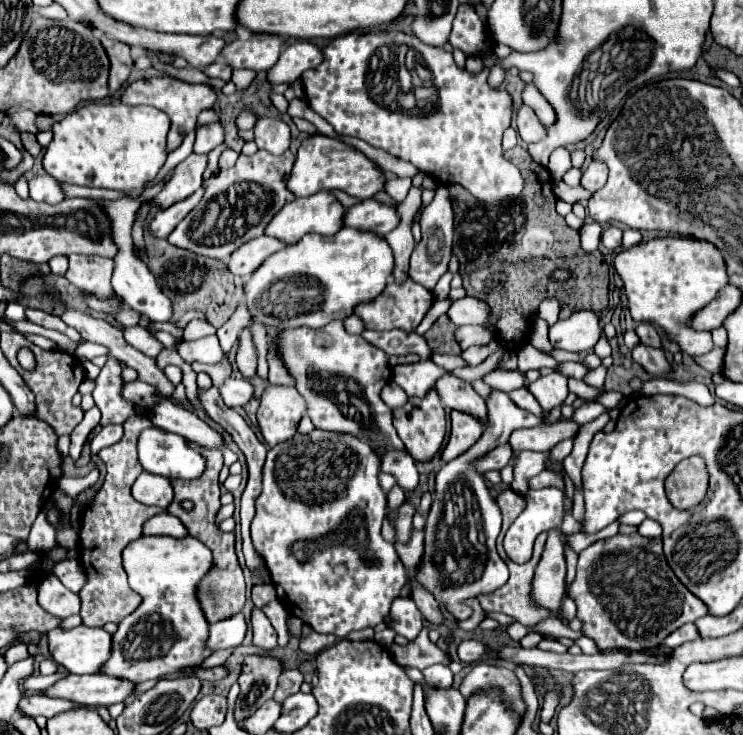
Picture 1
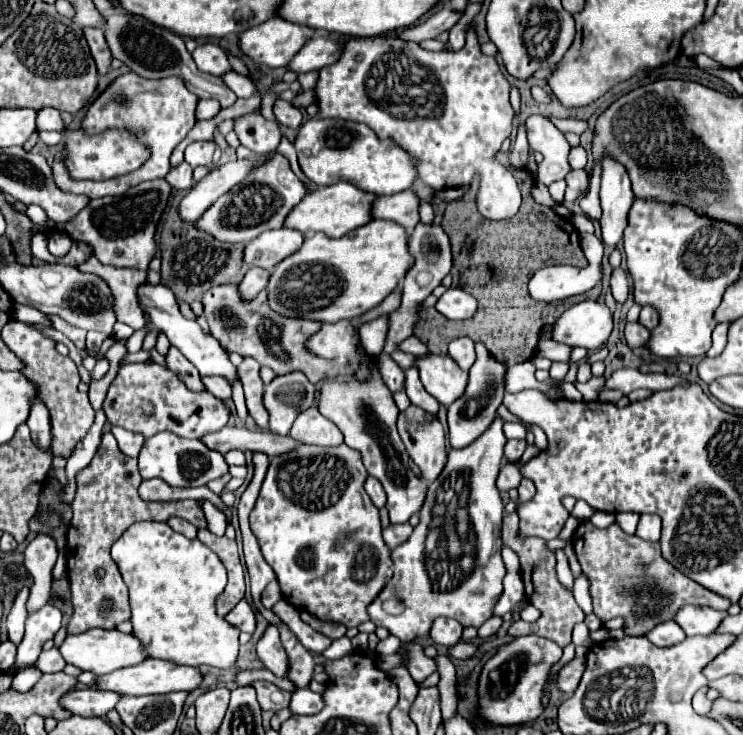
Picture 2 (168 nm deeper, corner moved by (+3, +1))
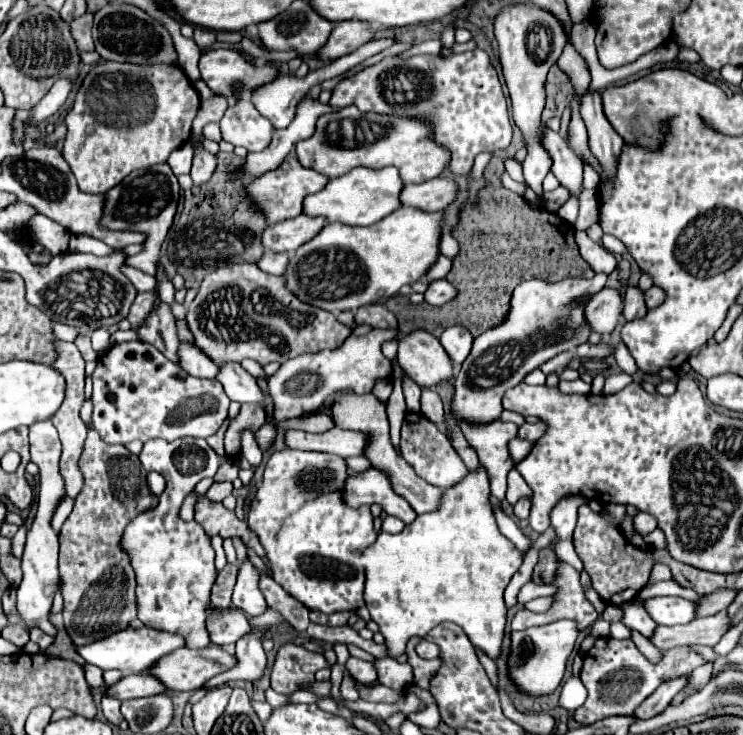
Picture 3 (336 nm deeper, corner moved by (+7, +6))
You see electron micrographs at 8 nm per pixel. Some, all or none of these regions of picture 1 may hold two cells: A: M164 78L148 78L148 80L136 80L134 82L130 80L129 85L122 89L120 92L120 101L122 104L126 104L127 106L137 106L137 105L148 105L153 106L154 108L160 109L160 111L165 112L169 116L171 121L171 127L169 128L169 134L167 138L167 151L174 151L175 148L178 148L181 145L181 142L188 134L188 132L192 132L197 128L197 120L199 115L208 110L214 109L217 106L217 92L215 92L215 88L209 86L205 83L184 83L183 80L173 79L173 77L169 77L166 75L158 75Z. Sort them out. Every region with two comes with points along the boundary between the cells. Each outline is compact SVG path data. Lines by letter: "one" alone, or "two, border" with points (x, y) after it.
A: one

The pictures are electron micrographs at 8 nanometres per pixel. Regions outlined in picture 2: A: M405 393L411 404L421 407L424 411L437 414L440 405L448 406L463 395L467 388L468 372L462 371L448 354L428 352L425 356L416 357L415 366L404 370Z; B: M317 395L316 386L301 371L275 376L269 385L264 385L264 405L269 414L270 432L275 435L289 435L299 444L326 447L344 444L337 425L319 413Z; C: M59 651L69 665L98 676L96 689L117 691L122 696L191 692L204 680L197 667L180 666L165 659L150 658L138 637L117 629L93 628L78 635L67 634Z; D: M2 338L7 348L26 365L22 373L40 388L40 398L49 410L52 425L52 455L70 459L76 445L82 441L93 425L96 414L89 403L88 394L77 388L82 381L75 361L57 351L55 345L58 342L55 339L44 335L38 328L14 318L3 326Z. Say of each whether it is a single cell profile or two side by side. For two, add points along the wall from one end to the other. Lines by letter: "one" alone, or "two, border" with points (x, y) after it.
A: two, border (415, 365), (421, 384), (440, 404)
B: two, border (316, 403), (303, 410), (297, 416), (290, 426), (289, 434)
C: two, border (149, 658), (147, 657), (136, 664), (124, 666), (110, 673), (98, 676)
D: one

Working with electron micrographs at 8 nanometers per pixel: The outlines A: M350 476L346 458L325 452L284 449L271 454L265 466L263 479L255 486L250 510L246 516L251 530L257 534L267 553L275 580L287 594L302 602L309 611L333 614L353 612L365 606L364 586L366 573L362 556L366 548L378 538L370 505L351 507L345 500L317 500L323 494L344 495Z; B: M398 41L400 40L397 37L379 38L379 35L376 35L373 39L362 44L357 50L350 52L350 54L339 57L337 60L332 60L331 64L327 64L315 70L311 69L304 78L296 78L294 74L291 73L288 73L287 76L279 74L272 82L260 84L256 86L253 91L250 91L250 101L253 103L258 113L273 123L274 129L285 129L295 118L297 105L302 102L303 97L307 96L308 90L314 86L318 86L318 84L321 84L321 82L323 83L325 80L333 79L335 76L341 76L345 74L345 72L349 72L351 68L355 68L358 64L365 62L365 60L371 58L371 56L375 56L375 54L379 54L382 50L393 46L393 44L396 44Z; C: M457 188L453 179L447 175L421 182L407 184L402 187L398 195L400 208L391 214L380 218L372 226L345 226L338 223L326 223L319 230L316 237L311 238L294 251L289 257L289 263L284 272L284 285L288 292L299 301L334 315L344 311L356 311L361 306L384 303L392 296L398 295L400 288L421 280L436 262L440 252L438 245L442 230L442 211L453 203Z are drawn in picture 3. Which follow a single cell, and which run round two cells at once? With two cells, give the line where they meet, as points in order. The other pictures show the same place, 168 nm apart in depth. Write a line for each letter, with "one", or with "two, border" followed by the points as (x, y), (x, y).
A: one
B: one
C: two, border (400, 207), (412, 206), (426, 212), (441, 211)

